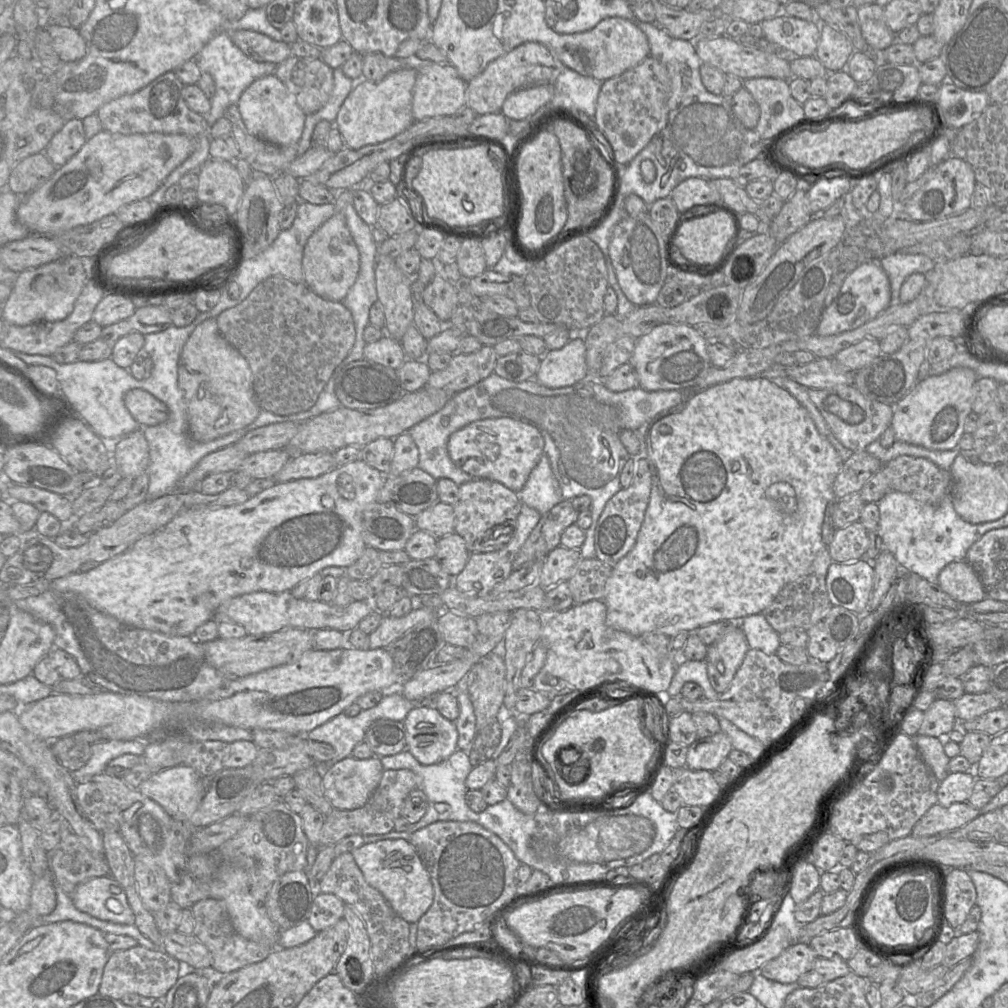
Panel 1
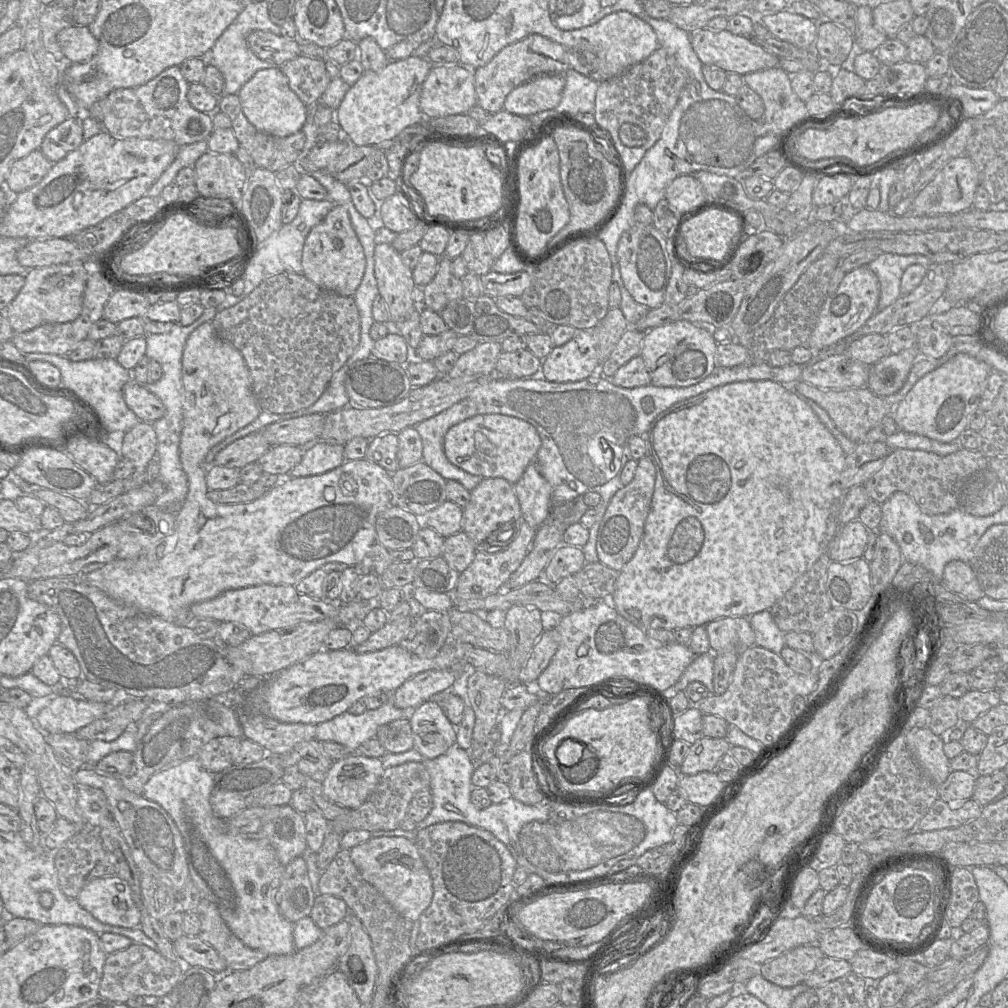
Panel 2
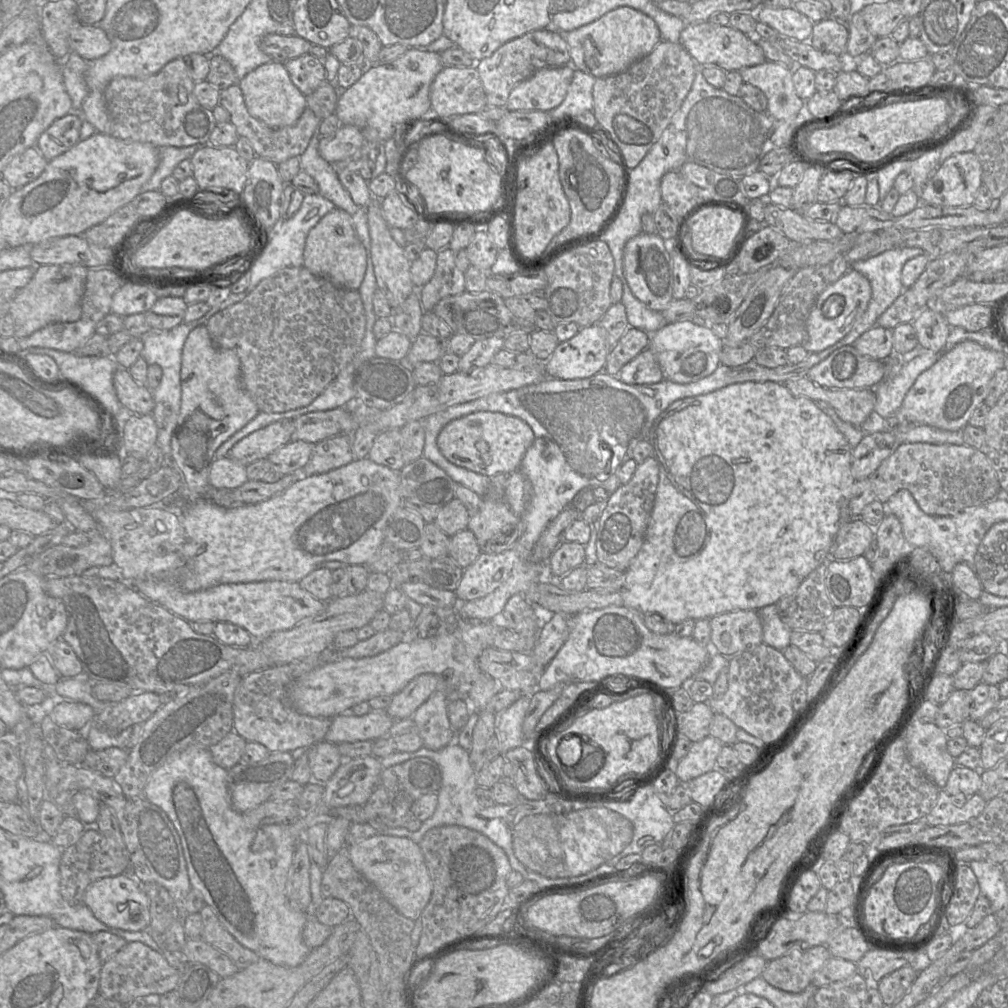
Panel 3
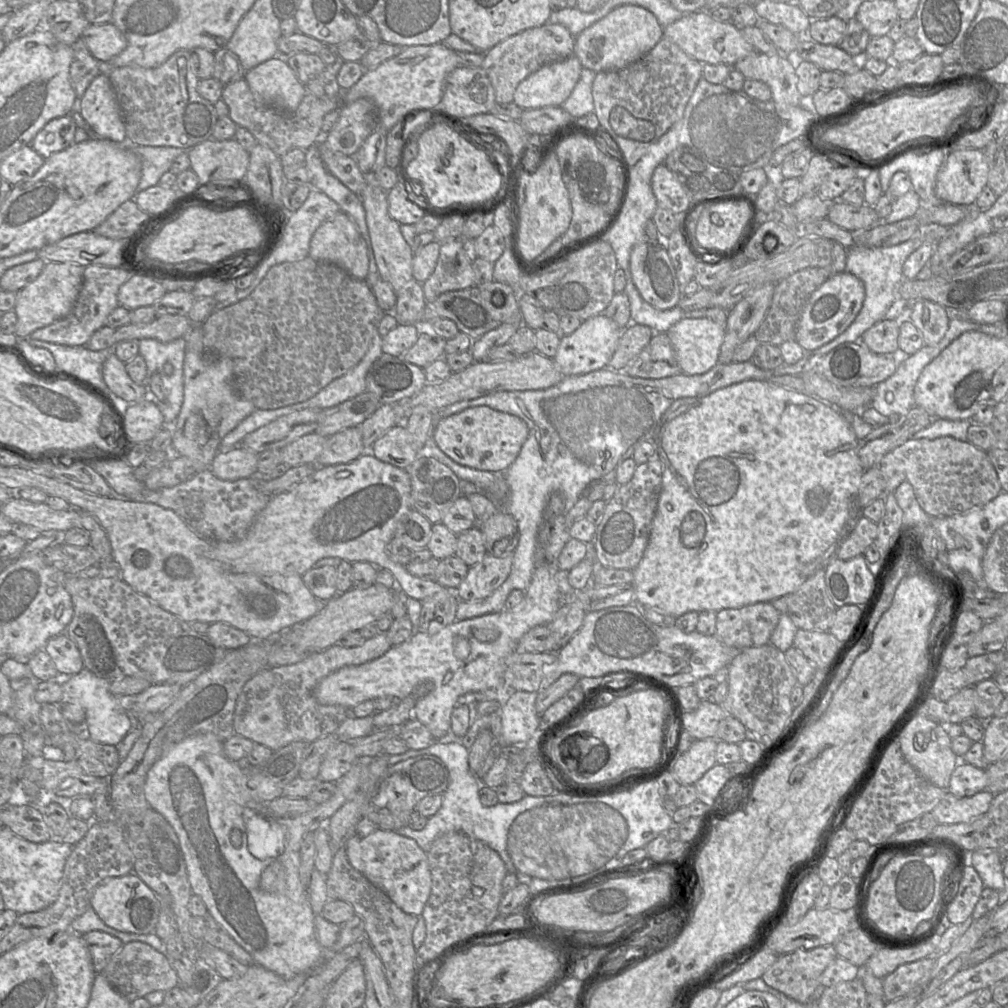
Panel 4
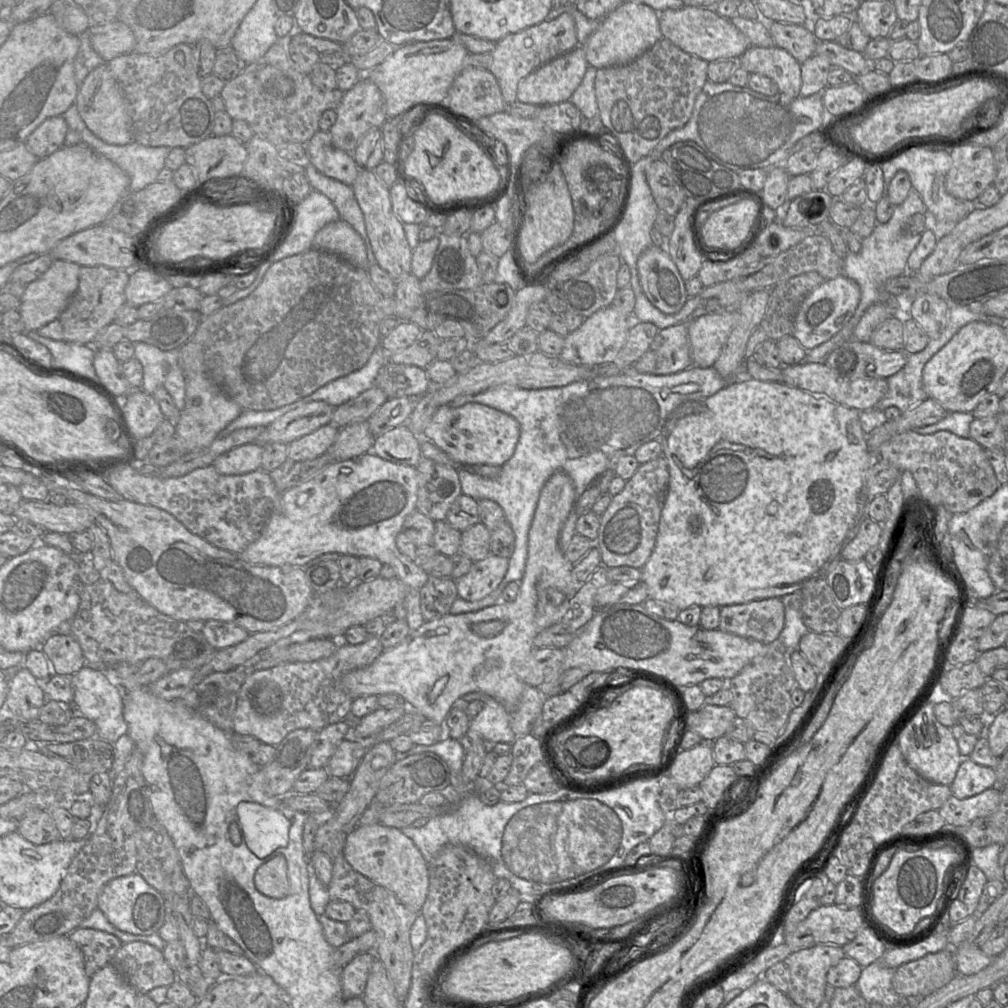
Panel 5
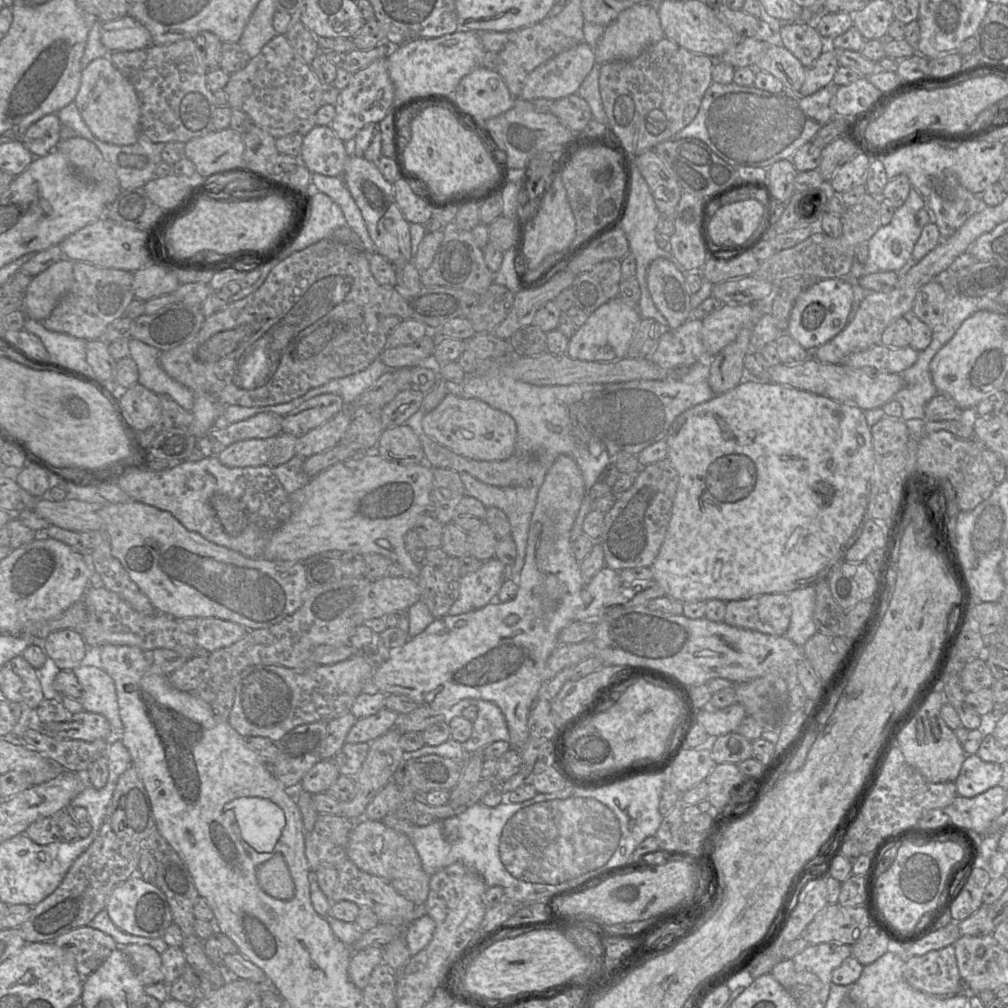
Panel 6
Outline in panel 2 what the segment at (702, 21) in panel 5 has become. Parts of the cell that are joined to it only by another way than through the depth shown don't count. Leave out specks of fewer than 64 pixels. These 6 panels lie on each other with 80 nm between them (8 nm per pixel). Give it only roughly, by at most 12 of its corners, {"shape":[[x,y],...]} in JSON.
{"shape":[[690,34],[703,65],[746,74],[779,66],[750,36]]}

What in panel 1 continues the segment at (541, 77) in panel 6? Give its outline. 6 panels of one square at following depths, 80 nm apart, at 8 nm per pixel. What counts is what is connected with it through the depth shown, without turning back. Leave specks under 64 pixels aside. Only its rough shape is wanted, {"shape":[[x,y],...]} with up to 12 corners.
{"shape":[[554,84],[518,89],[501,113],[523,120],[550,103]]}

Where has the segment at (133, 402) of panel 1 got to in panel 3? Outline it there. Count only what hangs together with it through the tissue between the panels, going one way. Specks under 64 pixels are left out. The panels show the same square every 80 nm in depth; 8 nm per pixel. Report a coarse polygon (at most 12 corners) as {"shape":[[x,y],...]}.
{"shape":[[119,367],[113,384],[126,413],[152,414],[152,391]]}

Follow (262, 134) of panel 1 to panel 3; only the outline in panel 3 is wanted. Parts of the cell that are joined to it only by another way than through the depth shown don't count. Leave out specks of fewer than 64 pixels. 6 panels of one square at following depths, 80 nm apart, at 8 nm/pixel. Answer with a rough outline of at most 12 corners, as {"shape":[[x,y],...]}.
{"shape":[[278,61],[239,86],[249,114],[274,129],[294,125],[306,96]]}

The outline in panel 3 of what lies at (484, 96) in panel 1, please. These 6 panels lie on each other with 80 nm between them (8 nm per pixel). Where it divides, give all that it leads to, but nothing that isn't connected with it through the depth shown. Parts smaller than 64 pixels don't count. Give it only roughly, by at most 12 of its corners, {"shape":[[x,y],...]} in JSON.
{"shape":[[528,32],[476,61],[487,105],[536,71],[571,64],[562,32]]}

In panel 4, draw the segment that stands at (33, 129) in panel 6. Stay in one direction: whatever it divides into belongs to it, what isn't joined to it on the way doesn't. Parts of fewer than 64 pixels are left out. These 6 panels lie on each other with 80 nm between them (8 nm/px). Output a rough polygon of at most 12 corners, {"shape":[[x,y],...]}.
{"shape":[[71,114],[50,120],[31,146],[44,159],[74,144]]}

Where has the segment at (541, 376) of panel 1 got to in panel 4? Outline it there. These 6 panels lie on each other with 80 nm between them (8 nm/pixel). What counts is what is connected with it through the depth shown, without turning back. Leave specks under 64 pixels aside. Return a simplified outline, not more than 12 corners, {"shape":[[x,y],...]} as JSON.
{"shape":[[602,313],[561,336],[564,377],[608,368],[623,329]]}

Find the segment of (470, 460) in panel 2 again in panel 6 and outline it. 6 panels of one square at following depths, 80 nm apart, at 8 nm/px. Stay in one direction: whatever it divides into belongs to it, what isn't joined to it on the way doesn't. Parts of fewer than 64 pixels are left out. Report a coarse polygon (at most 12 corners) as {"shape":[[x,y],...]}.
{"shape":[[447,393],[420,432],[469,459],[515,452],[514,419]]}

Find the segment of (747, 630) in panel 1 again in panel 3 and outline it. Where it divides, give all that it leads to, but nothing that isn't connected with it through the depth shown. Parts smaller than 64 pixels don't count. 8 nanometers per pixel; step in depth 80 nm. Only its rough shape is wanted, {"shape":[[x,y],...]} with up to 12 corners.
{"shape":[[776,604],[757,611],[763,643],[783,652],[792,630]]}

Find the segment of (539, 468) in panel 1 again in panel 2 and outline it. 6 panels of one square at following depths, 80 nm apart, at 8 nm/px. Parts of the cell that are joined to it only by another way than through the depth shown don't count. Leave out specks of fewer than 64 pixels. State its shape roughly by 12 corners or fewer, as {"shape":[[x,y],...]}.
{"shape":[[536,462],[514,484],[523,520],[538,529],[551,511],[551,486]]}

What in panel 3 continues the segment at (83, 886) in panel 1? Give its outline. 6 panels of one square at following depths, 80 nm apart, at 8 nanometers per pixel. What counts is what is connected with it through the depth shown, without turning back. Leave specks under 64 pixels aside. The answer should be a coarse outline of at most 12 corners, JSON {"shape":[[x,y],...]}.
{"shape":[[130,873],[101,878],[83,903],[105,925],[149,928],[150,902]]}

